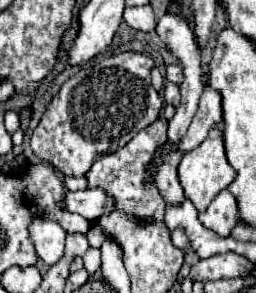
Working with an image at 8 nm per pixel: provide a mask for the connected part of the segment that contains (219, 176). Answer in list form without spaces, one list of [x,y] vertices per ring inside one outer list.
[[[222,122],[216,124],[210,130],[208,138],[200,146],[196,146],[194,150],[184,154],[182,162],[178,164],[178,176],[180,176],[180,184],[184,188],[186,198],[196,206],[198,212],[204,212],[208,208],[208,204],[212,202],[212,198],[220,190],[224,190],[224,188],[228,188],[232,184],[236,172],[234,172],[234,168],[230,168],[230,164],[226,160],[226,152],[224,152],[224,124]]]

